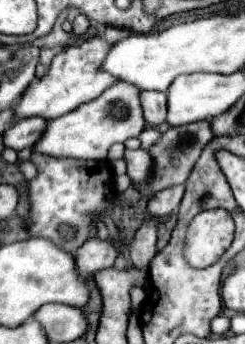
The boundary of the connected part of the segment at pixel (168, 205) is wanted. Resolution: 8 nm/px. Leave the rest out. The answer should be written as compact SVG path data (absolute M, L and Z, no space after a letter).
M171 186L171 188L167 188L167 190L161 190L161 192L155 194L155 198L151 198L149 204L147 204L149 218L169 216L171 212L177 210L181 198L183 198L183 186Z

